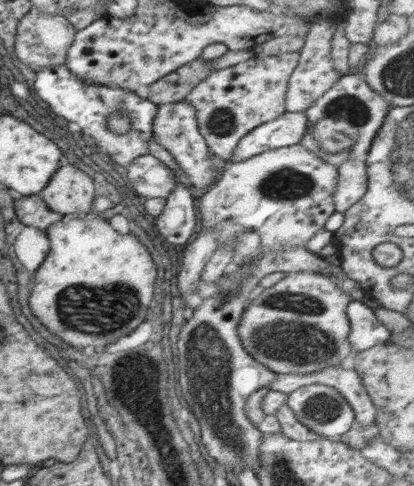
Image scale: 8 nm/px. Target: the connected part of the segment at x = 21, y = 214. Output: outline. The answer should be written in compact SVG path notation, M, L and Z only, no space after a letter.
M41 193L36 195L24 195L15 200L15 211L17 218L23 225L34 226L42 231L47 231L50 225L59 222L63 218L58 211L46 206Z

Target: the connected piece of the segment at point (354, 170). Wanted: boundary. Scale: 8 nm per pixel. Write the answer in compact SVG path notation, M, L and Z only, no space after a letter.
M356 157L339 163L336 168L338 186L334 190L334 207L336 211L345 213L367 190L368 165L366 157Z

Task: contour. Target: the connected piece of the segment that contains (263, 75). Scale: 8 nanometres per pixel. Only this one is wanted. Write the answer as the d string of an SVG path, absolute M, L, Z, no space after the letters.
M298 51L254 56L235 66L211 72L190 91L185 100L196 107L198 127L212 154L229 162L234 148L246 134L285 113L288 80L299 58Z

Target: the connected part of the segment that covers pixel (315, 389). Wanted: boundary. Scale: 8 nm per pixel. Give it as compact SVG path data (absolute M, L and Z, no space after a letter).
M309 384L300 387L288 394L287 403L293 409L296 419L320 437L338 439L356 426L355 413L350 403L334 387L323 384Z

